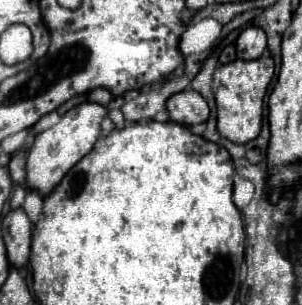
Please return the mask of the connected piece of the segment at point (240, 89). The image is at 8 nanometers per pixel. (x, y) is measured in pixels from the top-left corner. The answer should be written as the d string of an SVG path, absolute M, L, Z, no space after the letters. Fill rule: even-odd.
M271 56L257 60L235 60L217 68L217 84L213 78L213 92L217 100L217 128L219 134L235 144L247 144L261 134L263 122L263 98L273 80L275 64Z

